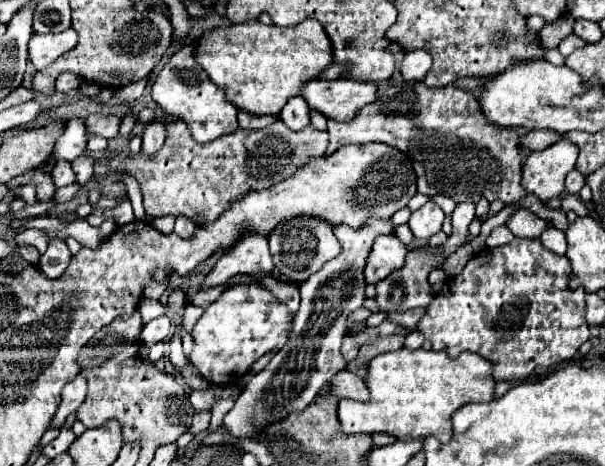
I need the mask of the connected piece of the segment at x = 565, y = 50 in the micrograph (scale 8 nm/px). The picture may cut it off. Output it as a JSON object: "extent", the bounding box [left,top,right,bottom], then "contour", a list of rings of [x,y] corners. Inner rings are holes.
{"extent":[558,33,586,57],"contour":[[[572,33],[572,35],[568,35],[568,37],[562,39],[562,43],[558,45],[558,49],[560,49],[560,53],[566,57],[566,55],[570,55],[574,49],[578,49],[578,47],[582,47],[582,45],[586,45],[586,41],[580,39],[580,37],[576,37],[576,35]]]}

